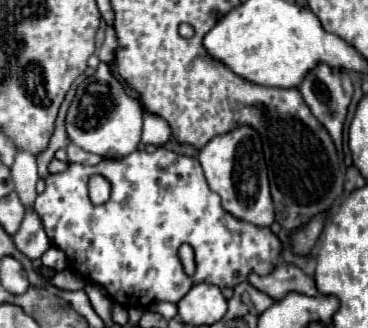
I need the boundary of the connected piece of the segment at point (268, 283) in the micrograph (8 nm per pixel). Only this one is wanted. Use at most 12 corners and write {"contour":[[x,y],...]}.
{"contour":[[279,265],[247,281],[277,301],[287,293],[315,297],[315,279],[295,265]]}

